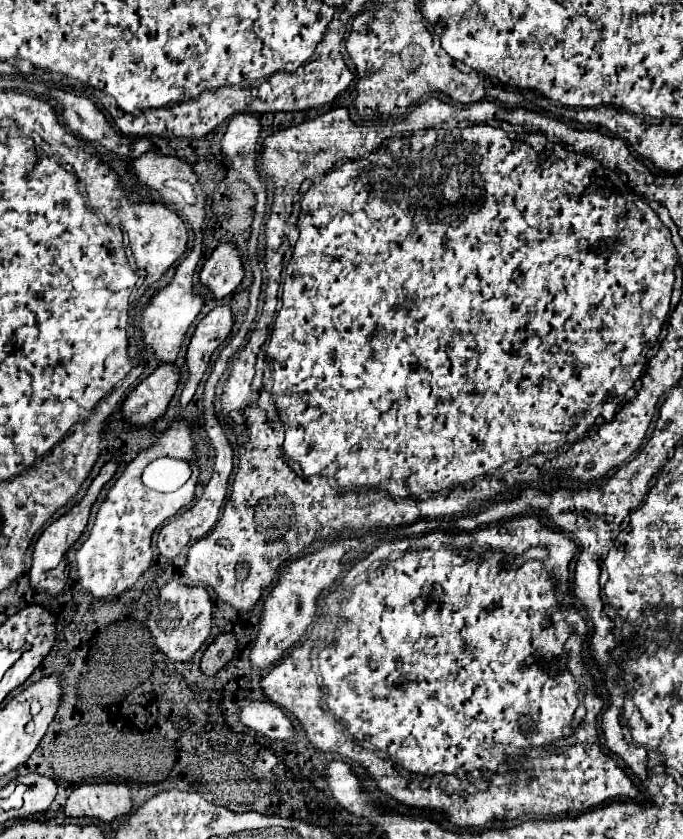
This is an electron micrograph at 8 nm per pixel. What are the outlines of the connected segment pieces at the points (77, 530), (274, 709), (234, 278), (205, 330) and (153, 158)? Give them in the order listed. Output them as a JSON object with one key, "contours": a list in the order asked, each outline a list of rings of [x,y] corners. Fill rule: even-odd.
{"contours":[[[[115,457],[115,459],[111,459],[111,461],[107,461],[105,465],[103,465],[103,469],[99,471],[99,475],[93,479],[93,483],[91,483],[91,487],[89,487],[89,491],[87,491],[87,495],[83,497],[83,501],[81,503],[77,503],[67,515],[63,515],[63,517],[59,517],[57,521],[53,521],[43,533],[41,533],[41,537],[39,537],[39,541],[35,543],[35,551],[33,551],[33,567],[31,567],[31,585],[33,587],[37,587],[37,589],[43,589],[43,591],[49,591],[49,593],[61,593],[63,591],[63,587],[65,587],[65,581],[67,581],[67,575],[69,575],[69,567],[65,567],[65,573],[63,573],[63,579],[57,579],[57,577],[53,577],[51,575],[51,571],[53,569],[57,569],[61,563],[65,563],[65,555],[67,555],[67,551],[75,545],[75,541],[81,537],[81,533],[83,533],[83,529],[85,529],[85,525],[87,525],[87,521],[89,521],[89,511],[91,511],[91,507],[93,507],[93,503],[97,501],[97,497],[99,497],[99,493],[101,493],[101,489],[111,481],[111,477],[115,475],[115,471],[117,471],[117,467],[119,467],[119,463],[121,463],[121,459],[119,457]]],[[[255,701],[249,707],[243,707],[239,721],[269,739],[289,739],[293,735],[291,721],[275,703],[269,701]]],[[[221,243],[207,259],[201,281],[211,289],[217,299],[227,297],[243,281],[245,269],[241,255],[233,243]]],[[[227,305],[215,307],[197,323],[195,333],[189,343],[189,349],[187,349],[189,379],[187,379],[185,389],[181,393],[183,407],[195,395],[195,389],[205,375],[205,369],[209,365],[213,351],[227,339],[231,329],[233,329],[233,313],[231,313],[231,307],[227,307]]],[[[153,151],[135,159],[131,171],[139,179],[141,187],[149,187],[149,189],[157,189],[157,191],[161,191],[163,183],[171,177],[183,179],[183,181],[191,183],[193,187],[197,187],[195,183],[199,183],[199,177],[195,175],[195,171],[191,169],[189,163],[185,163],[177,157],[159,155],[159,153],[153,153]]]]}

